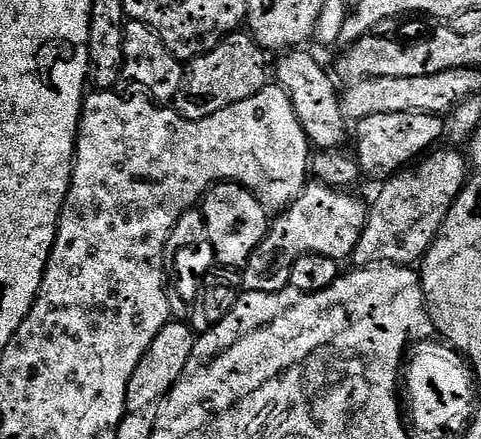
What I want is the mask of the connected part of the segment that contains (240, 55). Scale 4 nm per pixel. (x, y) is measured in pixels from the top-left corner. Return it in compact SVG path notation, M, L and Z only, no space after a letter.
M234 35L223 40L211 53L195 57L189 62L188 72L184 77L184 88L180 94L182 116L190 121L203 121L224 112L225 109L233 109L235 105L241 105L266 88L267 54L253 36L238 36Z

